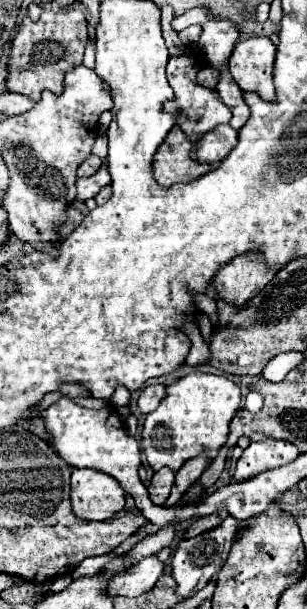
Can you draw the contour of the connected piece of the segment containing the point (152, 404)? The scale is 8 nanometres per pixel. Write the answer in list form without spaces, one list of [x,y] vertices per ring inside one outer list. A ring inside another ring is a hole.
[[[149,385],[149,387],[145,387],[141,391],[141,395],[139,395],[139,401],[137,401],[139,411],[143,415],[151,413],[153,409],[157,409],[157,405],[159,405],[159,401],[163,397],[165,397],[165,385]]]

